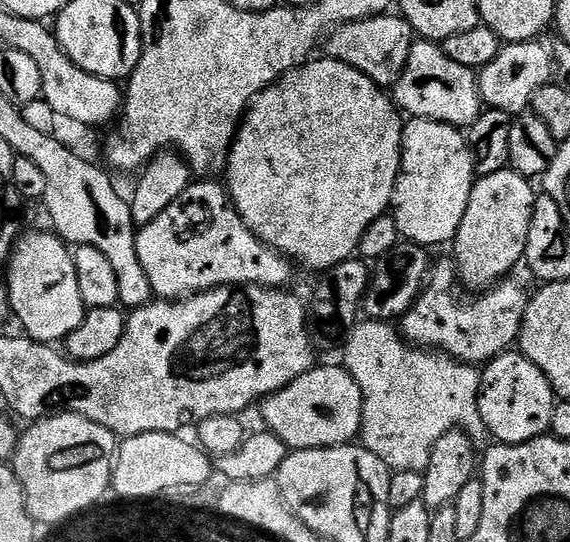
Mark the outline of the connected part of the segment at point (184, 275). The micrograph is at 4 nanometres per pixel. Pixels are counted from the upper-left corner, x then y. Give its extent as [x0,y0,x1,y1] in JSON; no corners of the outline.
[135,181,292,301]

